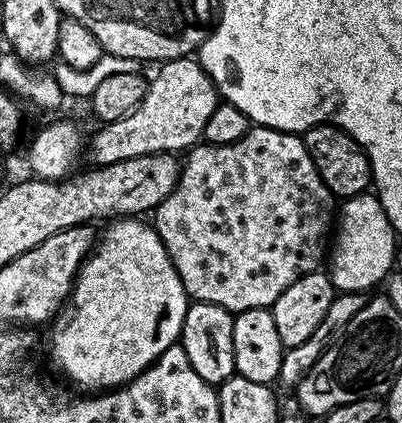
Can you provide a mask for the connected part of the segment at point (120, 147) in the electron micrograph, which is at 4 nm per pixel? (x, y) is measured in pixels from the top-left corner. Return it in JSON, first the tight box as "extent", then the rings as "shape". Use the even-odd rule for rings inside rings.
{"extent":[93,56,219,165],"shape":[[[184,56],[178,60],[167,60],[160,65],[154,80],[148,81],[143,102],[131,114],[119,118],[110,124],[102,123],[101,129],[93,136],[94,165],[114,164],[127,158],[139,158],[139,154],[155,154],[156,152],[184,153],[194,147],[204,137],[205,127],[211,114],[215,114],[215,106],[219,103],[219,93],[213,80],[203,70],[200,59]]]}

